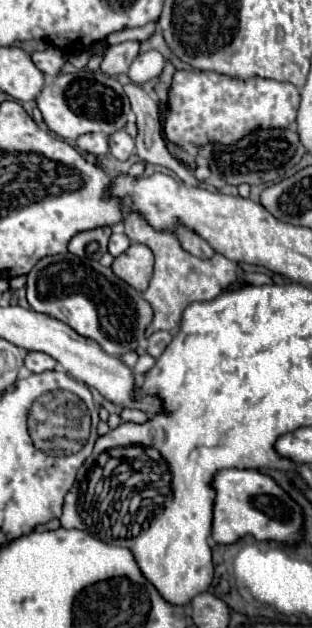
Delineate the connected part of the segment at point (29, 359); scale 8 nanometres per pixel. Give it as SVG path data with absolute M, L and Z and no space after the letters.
M29 351L25 355L25 367L33 373L41 373L41 371L47 371L47 369L55 369L57 367L57 361L53 357L49 357L47 353L41 353L41 351Z

